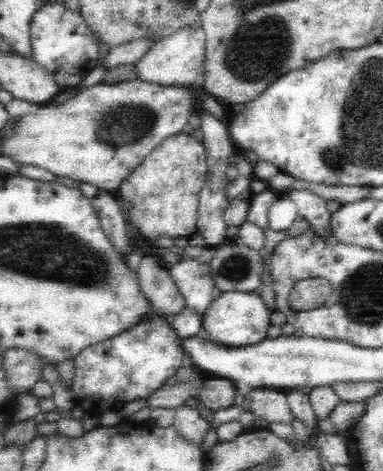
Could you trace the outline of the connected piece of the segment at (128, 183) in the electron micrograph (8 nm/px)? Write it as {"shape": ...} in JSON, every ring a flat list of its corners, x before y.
{"shape":[[188,133,168,136,120,184,118,194,127,222,153,244,161,235,190,238,197,231,199,195,207,176,203,141,195,140]]}

